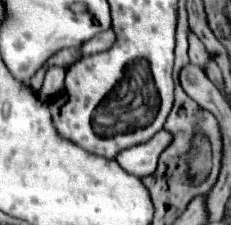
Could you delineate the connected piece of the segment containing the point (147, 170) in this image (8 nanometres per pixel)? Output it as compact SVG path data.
M161 130L151 140L147 140L147 144L125 148L123 152L119 152L115 160L123 170L143 178L155 172L157 158L165 150L165 146L169 146L169 142L171 142L171 134L167 130Z

